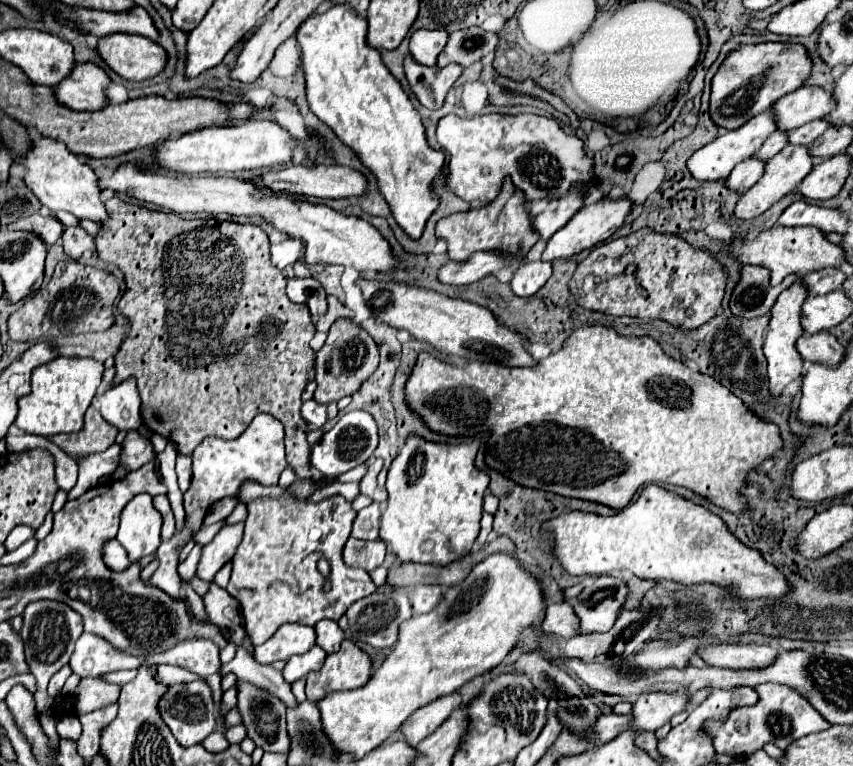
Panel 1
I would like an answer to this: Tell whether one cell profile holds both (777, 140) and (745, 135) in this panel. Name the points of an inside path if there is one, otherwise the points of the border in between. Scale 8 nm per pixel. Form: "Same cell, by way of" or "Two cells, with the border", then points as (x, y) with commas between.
Two cells, with the border (752, 157), (762, 147), (764, 140), (766, 140), (766, 138), (768, 138), (768, 136), (772, 134), (772, 132), (777, 131)

